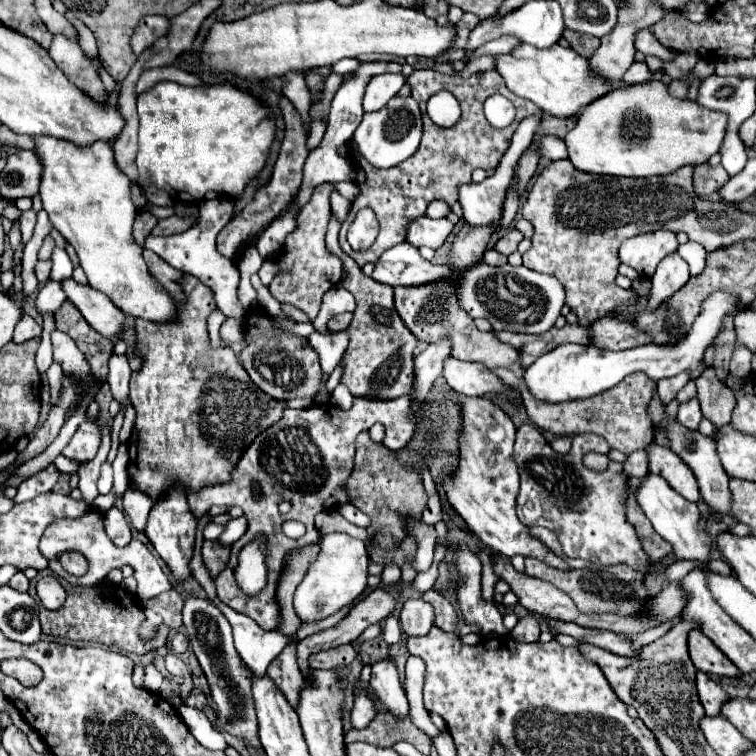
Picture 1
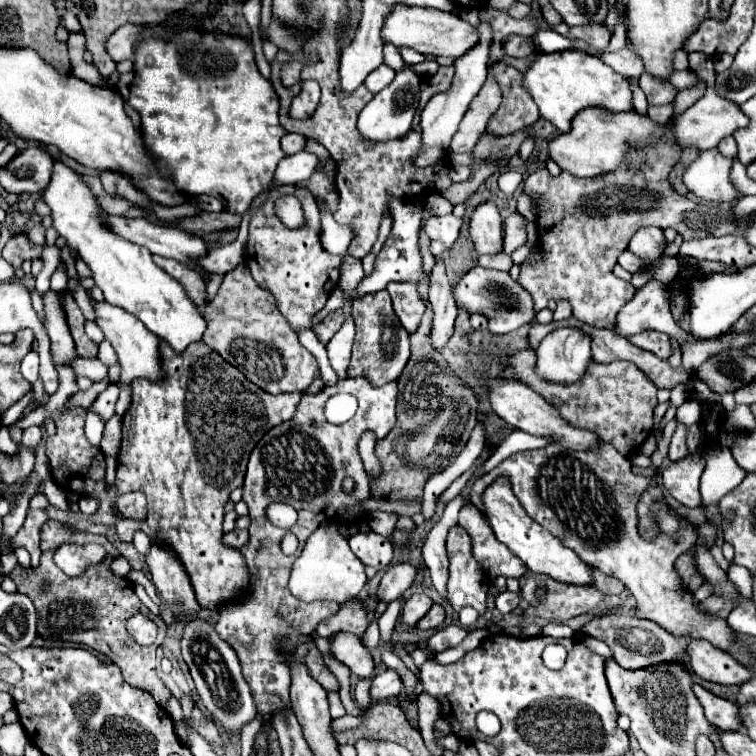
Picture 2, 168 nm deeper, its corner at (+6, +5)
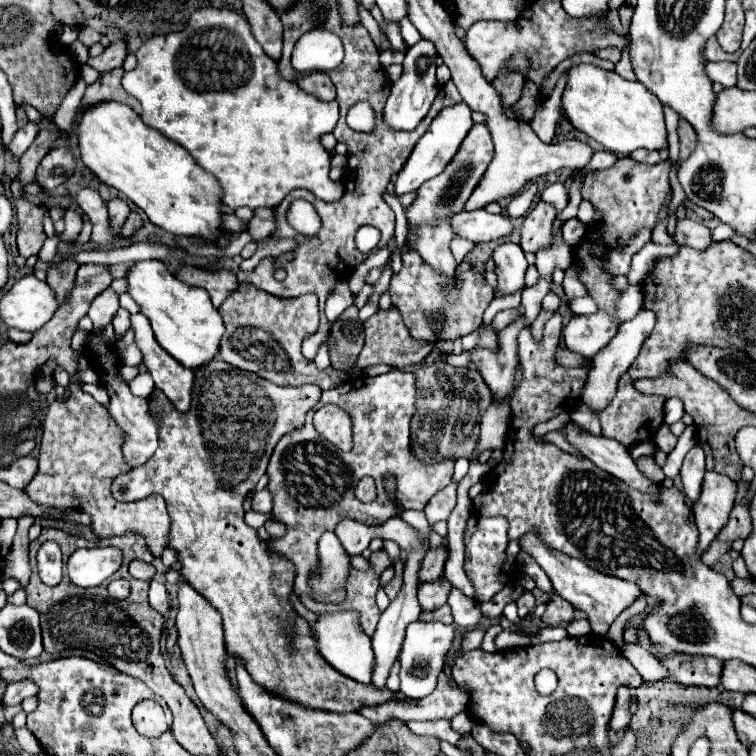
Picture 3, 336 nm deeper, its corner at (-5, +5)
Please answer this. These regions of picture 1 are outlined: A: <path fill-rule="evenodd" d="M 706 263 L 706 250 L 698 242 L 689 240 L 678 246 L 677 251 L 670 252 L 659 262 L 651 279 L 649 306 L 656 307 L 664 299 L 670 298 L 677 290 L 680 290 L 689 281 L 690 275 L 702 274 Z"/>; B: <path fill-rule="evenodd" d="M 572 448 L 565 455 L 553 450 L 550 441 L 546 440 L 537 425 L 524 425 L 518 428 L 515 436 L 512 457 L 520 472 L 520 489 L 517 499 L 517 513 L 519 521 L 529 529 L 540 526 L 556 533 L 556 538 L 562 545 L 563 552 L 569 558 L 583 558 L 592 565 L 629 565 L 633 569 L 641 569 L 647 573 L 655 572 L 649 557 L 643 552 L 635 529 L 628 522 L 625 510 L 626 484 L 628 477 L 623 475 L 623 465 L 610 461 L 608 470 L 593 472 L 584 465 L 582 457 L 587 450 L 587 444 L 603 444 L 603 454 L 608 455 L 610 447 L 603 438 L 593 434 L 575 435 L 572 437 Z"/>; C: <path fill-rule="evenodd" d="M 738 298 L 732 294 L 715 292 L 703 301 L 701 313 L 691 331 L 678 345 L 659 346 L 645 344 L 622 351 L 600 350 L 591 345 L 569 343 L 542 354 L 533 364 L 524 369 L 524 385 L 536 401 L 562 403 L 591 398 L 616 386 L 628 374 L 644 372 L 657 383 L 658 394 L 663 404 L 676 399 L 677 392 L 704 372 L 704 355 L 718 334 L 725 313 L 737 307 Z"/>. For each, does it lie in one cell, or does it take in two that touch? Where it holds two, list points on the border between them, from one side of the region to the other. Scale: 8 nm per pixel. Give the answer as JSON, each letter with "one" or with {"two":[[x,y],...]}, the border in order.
{"A":{"two":[[675,251],[687,264],[690,274]]},"B":"one","C":{"two":[[690,378],[689,374],[683,370],[675,375],[663,377],[657,383]]}}

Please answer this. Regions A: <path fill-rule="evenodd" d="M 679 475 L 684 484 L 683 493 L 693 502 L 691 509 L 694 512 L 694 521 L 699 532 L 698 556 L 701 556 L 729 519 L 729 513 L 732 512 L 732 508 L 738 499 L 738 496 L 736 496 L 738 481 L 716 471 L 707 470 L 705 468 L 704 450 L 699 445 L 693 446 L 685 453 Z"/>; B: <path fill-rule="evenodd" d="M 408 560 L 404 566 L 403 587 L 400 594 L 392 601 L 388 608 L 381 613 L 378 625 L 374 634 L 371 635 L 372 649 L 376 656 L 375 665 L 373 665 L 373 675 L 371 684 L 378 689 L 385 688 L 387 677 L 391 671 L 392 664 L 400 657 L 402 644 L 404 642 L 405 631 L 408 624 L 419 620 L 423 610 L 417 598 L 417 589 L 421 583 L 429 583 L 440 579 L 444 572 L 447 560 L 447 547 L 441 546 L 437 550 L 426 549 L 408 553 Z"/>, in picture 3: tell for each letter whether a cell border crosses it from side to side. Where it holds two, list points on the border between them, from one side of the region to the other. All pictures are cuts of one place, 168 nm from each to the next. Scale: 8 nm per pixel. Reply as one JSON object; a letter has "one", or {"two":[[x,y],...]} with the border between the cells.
{"A":{"two":[[706,469],[700,485],[699,495],[694,502]]},"B":{"two":[[425,551],[416,574],[417,581],[420,584]]}}

